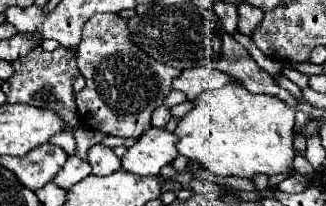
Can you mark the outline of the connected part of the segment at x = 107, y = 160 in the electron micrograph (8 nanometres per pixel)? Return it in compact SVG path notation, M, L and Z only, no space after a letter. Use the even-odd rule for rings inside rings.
M104 145L90 147L88 163L92 165L92 175L110 175L122 167L120 157L116 157L116 153Z

